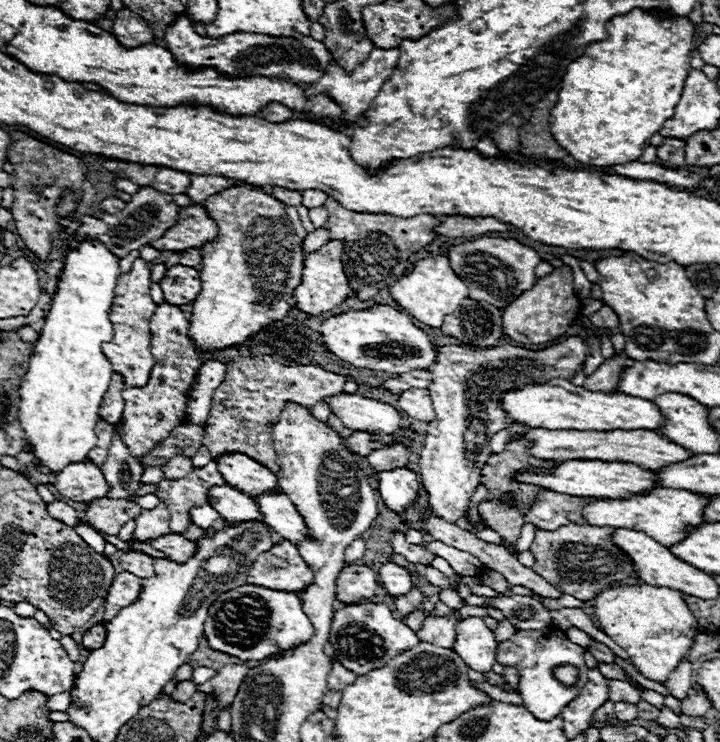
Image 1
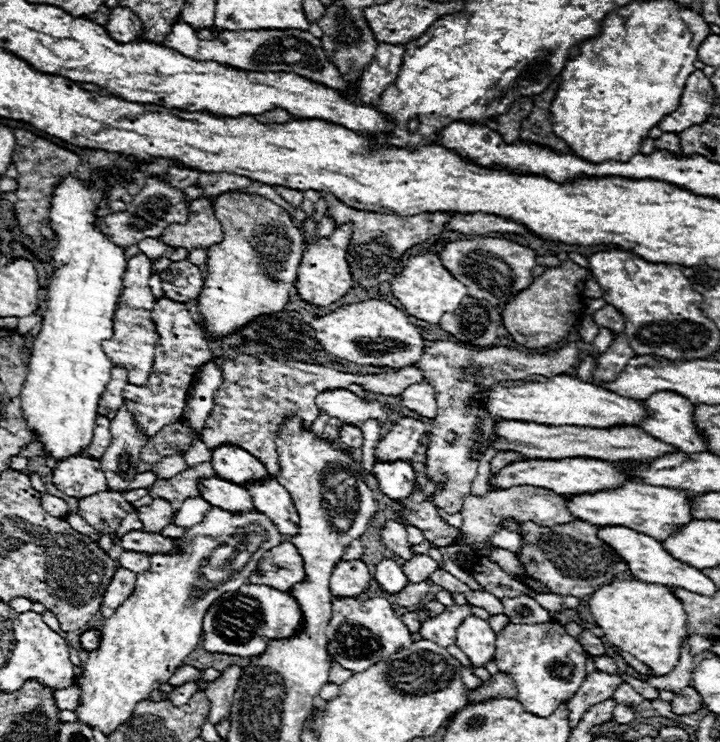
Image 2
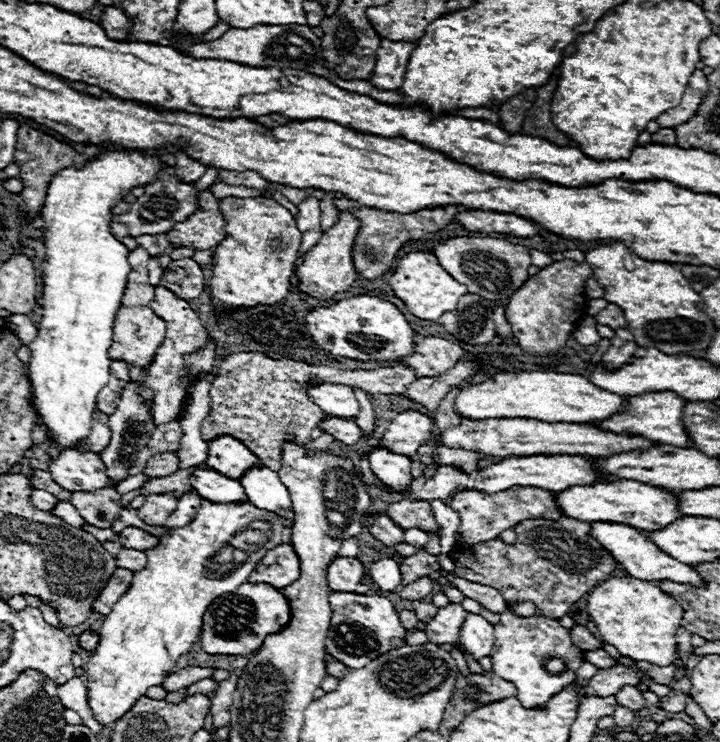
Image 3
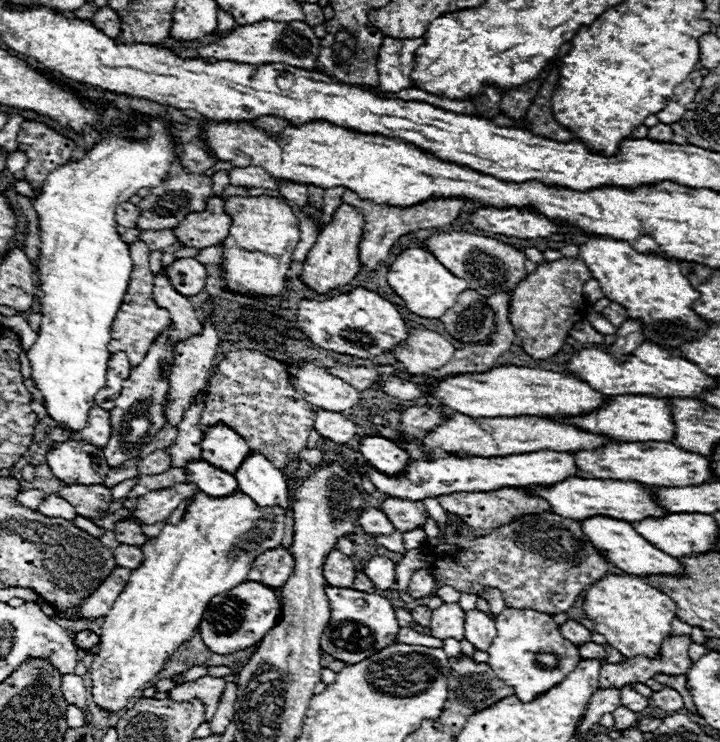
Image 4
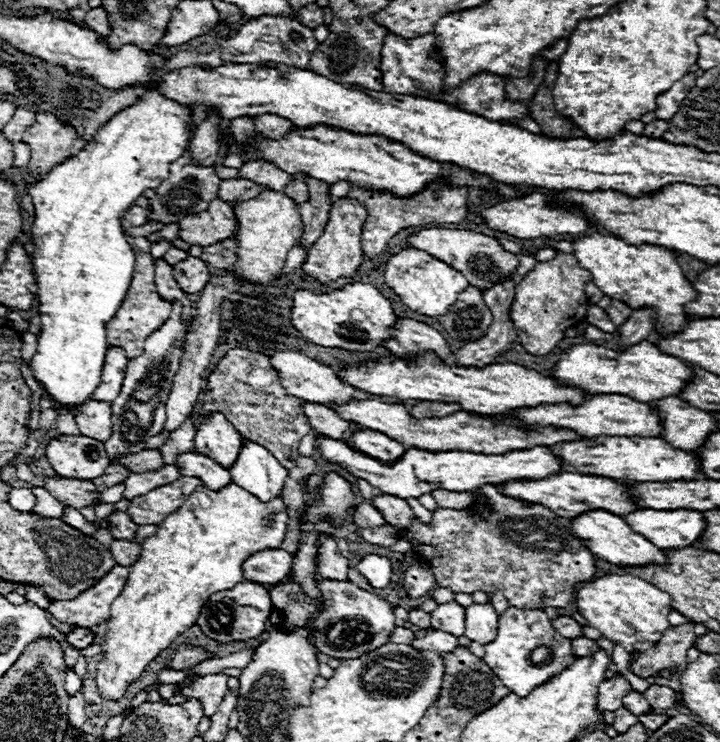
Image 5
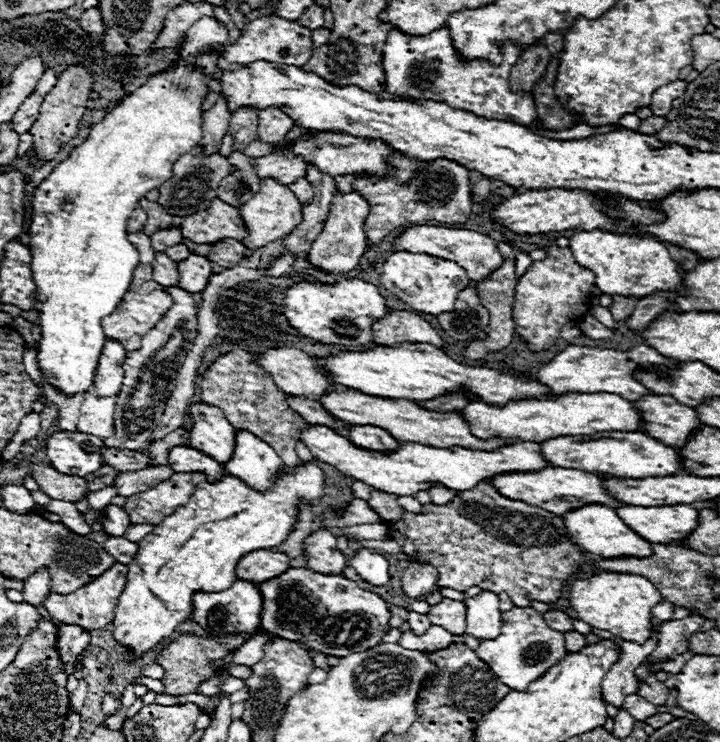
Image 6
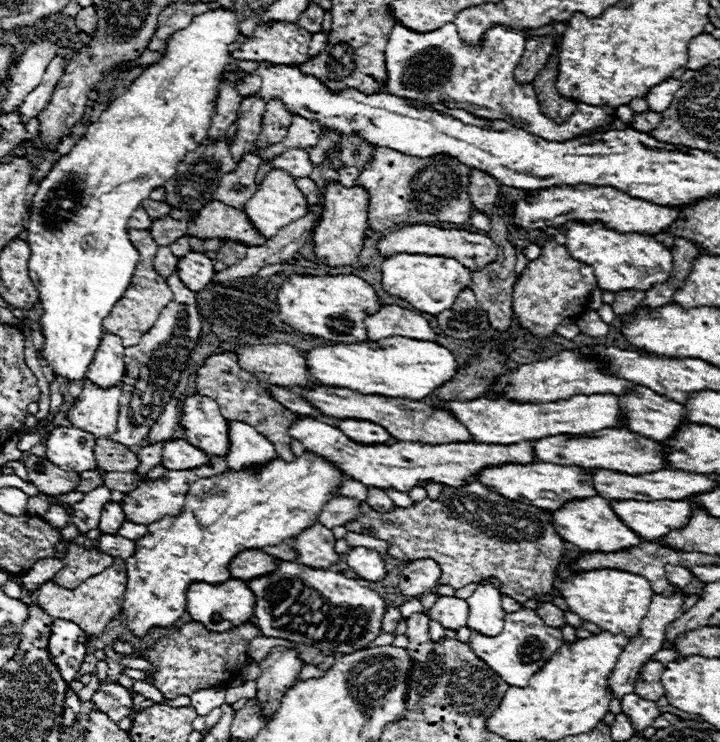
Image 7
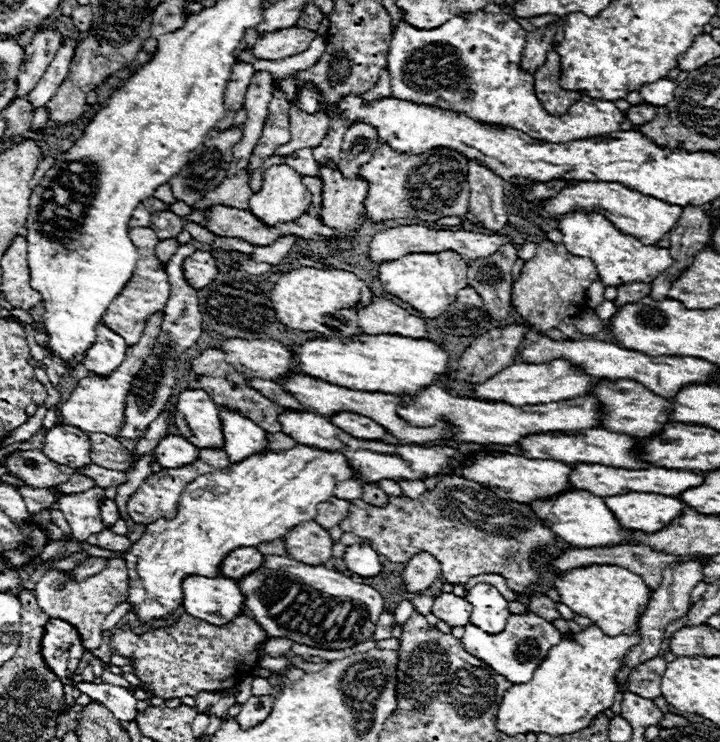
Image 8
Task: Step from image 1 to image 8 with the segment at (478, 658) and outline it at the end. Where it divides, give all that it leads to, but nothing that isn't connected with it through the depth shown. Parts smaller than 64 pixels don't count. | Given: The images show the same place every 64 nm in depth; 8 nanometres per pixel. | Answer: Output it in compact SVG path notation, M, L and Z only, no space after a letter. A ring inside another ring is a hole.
M476 584L468 592L468 602L472 604L470 622L480 626L488 634L498 634L510 616L508 600L492 584Z

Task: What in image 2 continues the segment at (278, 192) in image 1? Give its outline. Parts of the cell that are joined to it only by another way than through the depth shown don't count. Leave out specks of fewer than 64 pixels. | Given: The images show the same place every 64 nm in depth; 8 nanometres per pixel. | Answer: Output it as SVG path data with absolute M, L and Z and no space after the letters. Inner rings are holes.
M274 186L274 190L276 190L286 202L290 202L292 206L300 206L300 202L302 202L302 198L304 198L304 192L300 192L300 190L284 188L284 186Z

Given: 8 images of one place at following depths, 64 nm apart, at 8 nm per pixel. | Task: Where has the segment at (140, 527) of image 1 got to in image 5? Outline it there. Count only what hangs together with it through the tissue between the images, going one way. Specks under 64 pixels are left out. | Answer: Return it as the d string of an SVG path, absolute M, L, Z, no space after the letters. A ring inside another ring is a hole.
M180 476L176 482L158 486L144 496L132 498L126 512L136 524L160 524L166 516L176 512L200 484L200 478Z

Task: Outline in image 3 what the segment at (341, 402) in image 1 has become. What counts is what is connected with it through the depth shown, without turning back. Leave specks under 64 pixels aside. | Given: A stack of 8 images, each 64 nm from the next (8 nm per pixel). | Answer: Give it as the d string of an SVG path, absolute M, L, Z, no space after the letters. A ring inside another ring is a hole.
M322 382L308 388L310 400L320 406L324 414L340 416L340 418L356 418L360 412L360 404L354 396L354 390L344 384Z

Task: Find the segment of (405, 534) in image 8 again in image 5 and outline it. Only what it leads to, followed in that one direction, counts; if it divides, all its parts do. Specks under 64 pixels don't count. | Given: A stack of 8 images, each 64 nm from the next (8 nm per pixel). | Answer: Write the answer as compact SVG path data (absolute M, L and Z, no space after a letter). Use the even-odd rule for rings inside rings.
M482 486L476 492L478 496L488 500L490 504L488 512L436 508L432 512L430 524L422 522L420 518L414 518L408 528L398 530L400 538L404 538L406 534L414 536L412 552L418 554L422 562L430 566L430 570L436 574L436 584L440 588L452 588L454 592L466 592L466 594L472 594L476 590L482 590L486 594L502 590L510 606L516 608L542 610L546 606L552 608L568 606L572 602L576 586L580 582L590 582L596 576L596 558L576 538L570 520L552 514L544 506L526 504L522 500L502 496L496 486Z

